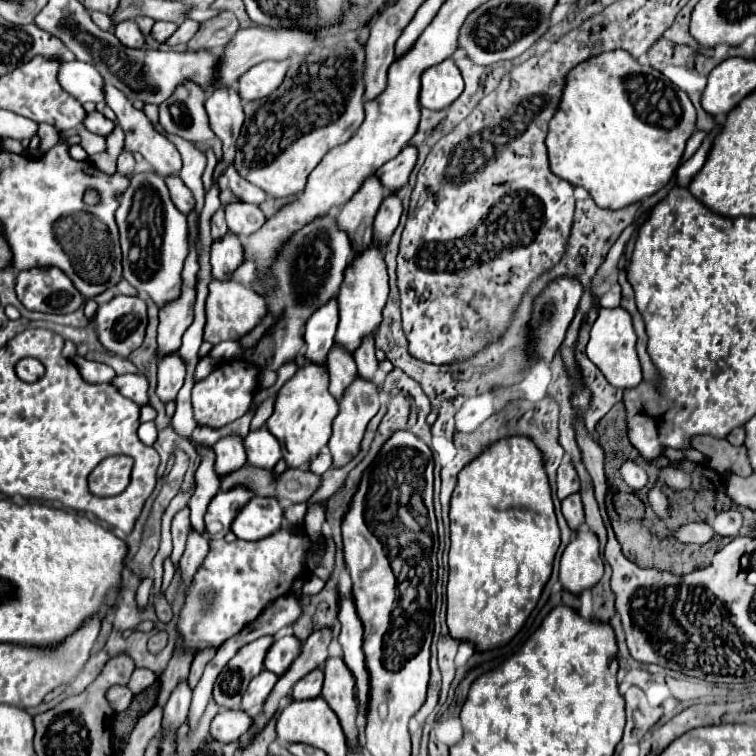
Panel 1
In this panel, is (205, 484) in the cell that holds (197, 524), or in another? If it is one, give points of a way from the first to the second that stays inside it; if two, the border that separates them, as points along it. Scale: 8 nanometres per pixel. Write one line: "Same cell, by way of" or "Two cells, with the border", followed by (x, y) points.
Same cell, by way of (200, 504)

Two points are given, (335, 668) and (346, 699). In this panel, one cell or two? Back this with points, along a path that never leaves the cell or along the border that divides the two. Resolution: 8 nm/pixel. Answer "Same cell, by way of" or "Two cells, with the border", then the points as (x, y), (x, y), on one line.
Same cell, by way of (347, 683)

